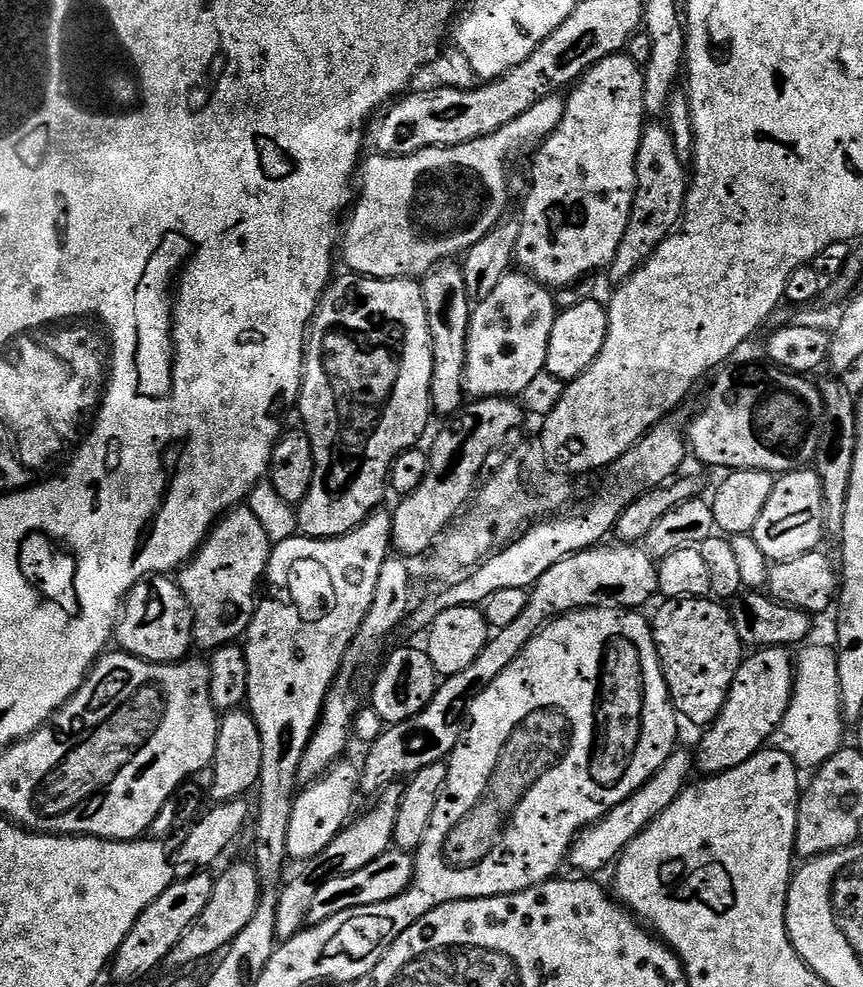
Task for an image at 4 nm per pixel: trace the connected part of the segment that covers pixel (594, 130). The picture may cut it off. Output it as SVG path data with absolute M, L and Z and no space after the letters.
M628 54L608 56L598 62L580 77L571 92L562 122L535 153L532 189L524 200L524 213L518 216L520 233L514 257L527 275L552 290L564 288L599 268L607 269L618 254L636 197L636 159L646 123L644 74L641 65L636 65Z

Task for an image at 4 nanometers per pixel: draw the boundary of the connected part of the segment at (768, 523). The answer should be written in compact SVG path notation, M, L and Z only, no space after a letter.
M815 470L800 471L785 472L776 480L774 490L770 490L770 502L766 502L762 515L758 517L758 522L750 533L758 542L762 554L766 554L772 562L793 560L807 552L815 552L821 547L820 539L826 536L823 486L819 474Z

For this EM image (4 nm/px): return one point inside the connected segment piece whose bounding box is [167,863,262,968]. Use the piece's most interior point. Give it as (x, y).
(235, 894)

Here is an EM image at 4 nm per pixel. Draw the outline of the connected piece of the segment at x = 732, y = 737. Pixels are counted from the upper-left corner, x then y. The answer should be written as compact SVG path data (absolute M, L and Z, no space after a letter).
M762 648L741 660L736 682L728 692L724 709L700 740L698 768L704 771L701 773L715 774L742 766L742 762L761 751L775 737L776 728L792 701L792 687L796 684L796 665L792 654L787 648Z

